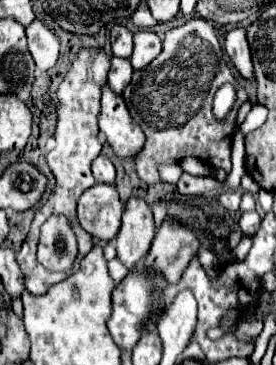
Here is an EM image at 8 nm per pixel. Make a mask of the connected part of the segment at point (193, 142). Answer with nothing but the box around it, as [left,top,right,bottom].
[123,18,247,184]

